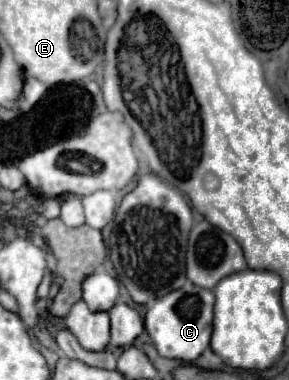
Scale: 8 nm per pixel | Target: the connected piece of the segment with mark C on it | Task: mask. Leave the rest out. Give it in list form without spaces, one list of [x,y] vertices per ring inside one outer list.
[[[186,282],[180,290],[168,292],[158,298],[146,312],[144,326],[160,356],[194,362],[208,346],[212,336],[212,308],[214,308],[214,292],[206,288],[198,288]]]

